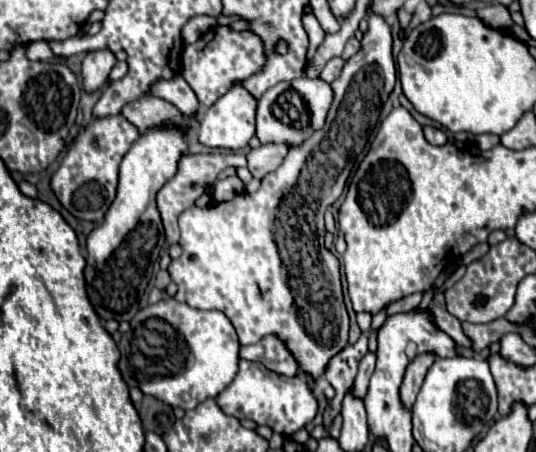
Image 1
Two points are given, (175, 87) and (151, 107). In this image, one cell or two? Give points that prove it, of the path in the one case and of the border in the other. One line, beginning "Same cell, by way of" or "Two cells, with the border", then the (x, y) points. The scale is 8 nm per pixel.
Two cells, with the border (150, 95), (156, 98), (161, 98), (166, 102), (170, 102), (170, 104), (176, 106), (176, 108), (181, 112), (181, 115), (183, 117)

